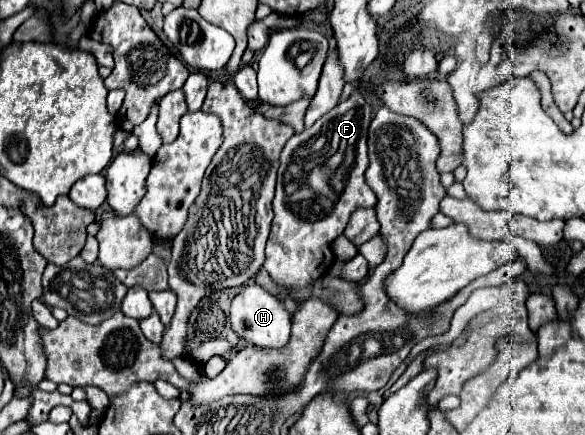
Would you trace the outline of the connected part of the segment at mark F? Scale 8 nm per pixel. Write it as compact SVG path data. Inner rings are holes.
M353 91L347 101L341 101L335 109L319 117L309 129L293 135L281 151L273 199L275 217L263 267L279 285L301 291L297 301L305 301L313 281L325 275L335 263L331 243L343 233L351 211L355 211L357 205L377 203L377 195L365 181L369 167L369 121L371 107L359 91Z

